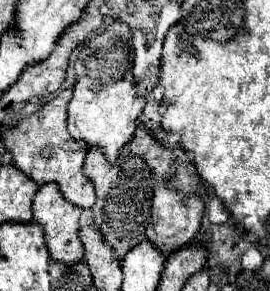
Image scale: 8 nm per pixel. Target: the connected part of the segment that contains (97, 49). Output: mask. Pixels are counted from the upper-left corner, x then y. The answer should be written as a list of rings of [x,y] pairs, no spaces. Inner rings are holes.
[[[115,22],[97,38],[89,40],[75,60],[77,84],[67,110],[69,134],[87,144],[87,148],[101,148],[109,162],[115,162],[119,150],[131,142],[137,120],[145,108],[145,100],[133,88],[133,46],[127,24]]]

